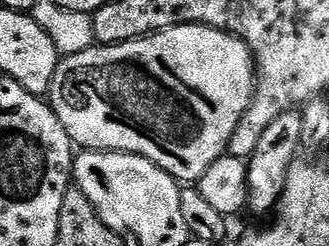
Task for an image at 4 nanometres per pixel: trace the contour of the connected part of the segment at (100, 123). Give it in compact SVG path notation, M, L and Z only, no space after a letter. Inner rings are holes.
M189 23L179 27L167 27L165 31L155 31L152 35L143 35L141 39L113 43L107 47L93 45L84 49L83 52L65 56L59 62L56 73L52 77L48 102L50 108L56 113L60 125L64 125L71 143L79 148L88 151L127 151L129 155L139 155L152 161L183 184L194 185L208 169L208 165L212 165L212 161L216 161L221 155L227 154L228 141L232 139L232 133L236 133L236 125L240 123L244 109L248 109L255 90L254 56L246 48L244 40L238 39L235 35L229 35L226 31L218 31L214 27L202 27L199 23Z

